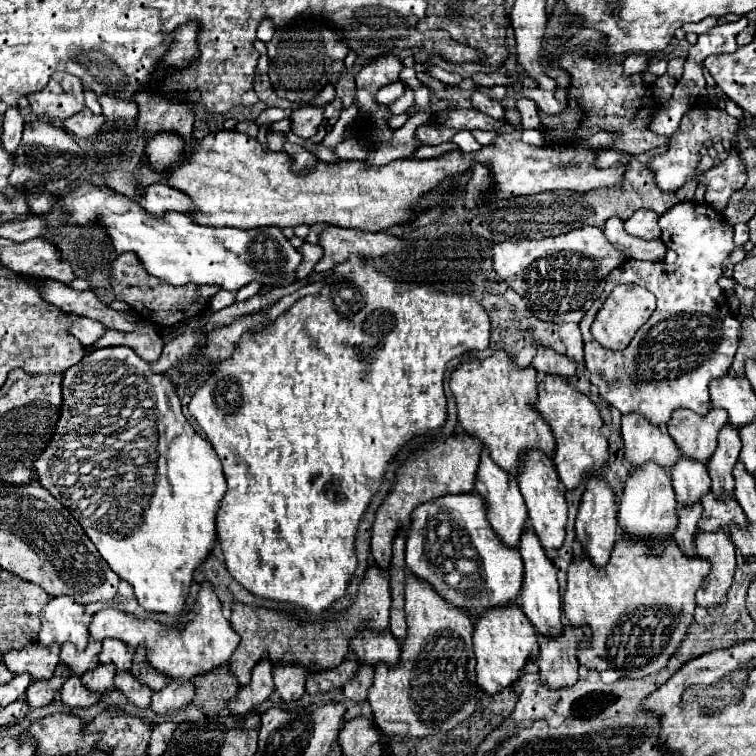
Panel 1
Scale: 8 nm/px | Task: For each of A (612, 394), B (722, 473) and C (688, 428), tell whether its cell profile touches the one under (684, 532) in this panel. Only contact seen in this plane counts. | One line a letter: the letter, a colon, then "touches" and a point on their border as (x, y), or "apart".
A: apart
B: apart
C: apart

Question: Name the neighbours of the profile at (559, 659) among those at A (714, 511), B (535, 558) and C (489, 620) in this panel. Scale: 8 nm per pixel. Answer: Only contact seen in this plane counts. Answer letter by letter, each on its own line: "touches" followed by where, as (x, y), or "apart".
A: apart
B: touches (552, 637)
C: touches (538, 646)

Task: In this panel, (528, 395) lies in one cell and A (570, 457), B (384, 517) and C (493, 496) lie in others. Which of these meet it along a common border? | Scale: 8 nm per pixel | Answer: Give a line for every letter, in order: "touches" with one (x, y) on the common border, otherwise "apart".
A: touches (543, 417)
B: touches (474, 438)
C: touches (497, 464)

